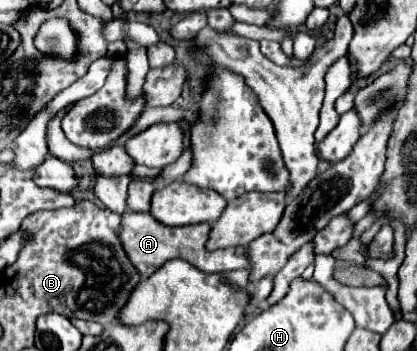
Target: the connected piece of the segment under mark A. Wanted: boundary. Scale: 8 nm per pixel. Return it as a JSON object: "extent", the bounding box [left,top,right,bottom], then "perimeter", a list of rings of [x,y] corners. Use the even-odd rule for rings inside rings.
{"extent":[118,213,246,277],"perimeter":[[[122,213],[122,223],[118,227],[118,237],[122,241],[122,247],[132,261],[132,265],[138,269],[142,277],[152,275],[160,265],[164,265],[170,259],[184,259],[198,267],[204,273],[226,273],[234,269],[246,269],[246,255],[244,249],[218,249],[218,251],[206,251],[206,233],[210,231],[210,225],[198,223],[198,225],[184,225],[184,227],[166,227],[154,221],[148,213]]]}

